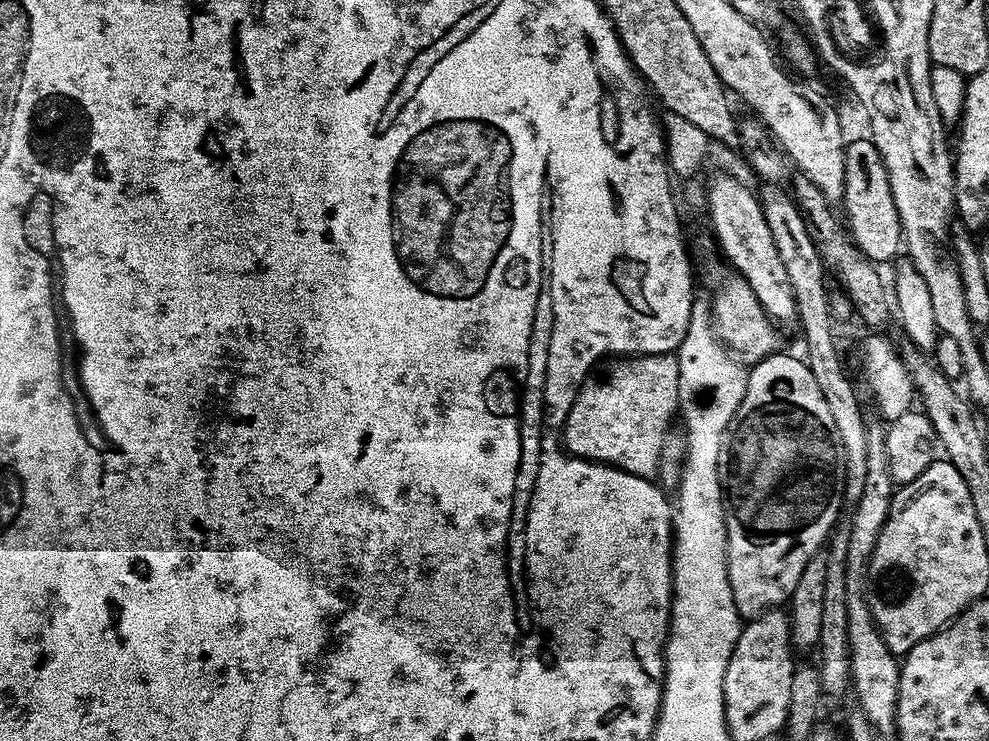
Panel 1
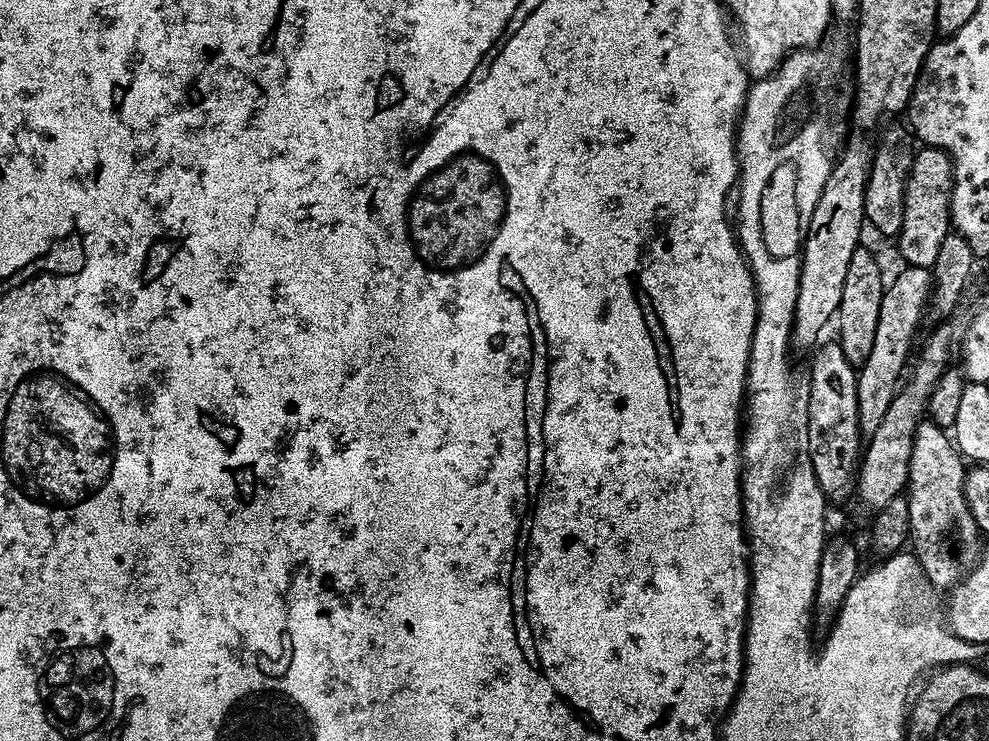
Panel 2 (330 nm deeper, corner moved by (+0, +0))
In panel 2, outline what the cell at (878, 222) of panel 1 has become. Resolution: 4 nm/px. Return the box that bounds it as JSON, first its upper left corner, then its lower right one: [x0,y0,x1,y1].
[898,147,952,270]

